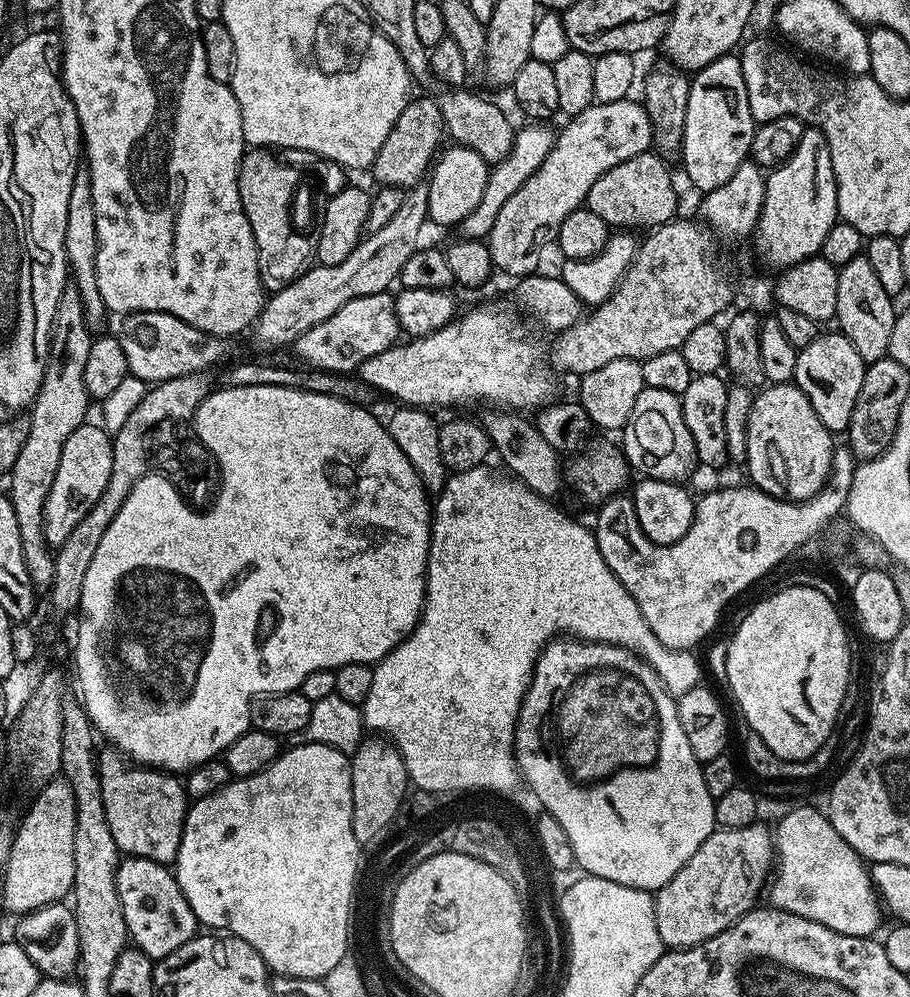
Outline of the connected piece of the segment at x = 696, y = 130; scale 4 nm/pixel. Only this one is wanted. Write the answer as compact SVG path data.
M739 55L719 56L699 69L690 80L686 130L679 151L679 155L684 156L687 183L695 184L700 193L705 193L730 182L730 178L734 178L734 170L749 159L757 127L750 114L750 98L746 94L746 78L742 74Z

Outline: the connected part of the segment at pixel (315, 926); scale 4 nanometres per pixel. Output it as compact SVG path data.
M300 742L297 748L281 751L280 755L276 757L275 762L270 766L263 768L258 774L253 776L241 776L239 778L233 778L229 780L225 788L220 788L217 792L211 792L206 798L195 801L191 805L190 811L186 814L184 819L184 829L182 830L182 842L180 843L180 849L176 855L174 861L174 875L178 886L182 890L182 894L186 898L186 902L190 902L190 910L194 910L197 921L201 925L204 924L205 929L208 930L223 930L225 933L237 936L242 942L246 942L250 946L254 946L254 950L264 959L264 963L268 965L269 969L277 976L293 976L294 978L306 978L307 980L319 980L323 981L324 977L334 968L337 962L340 962L342 958L349 955L350 945L348 942L348 925L350 923L350 917L348 915L352 912L352 891L356 888L356 871L360 868L360 852L362 852L362 845L354 838L354 830L352 829L352 765L349 757L339 752L336 749L332 749L328 745L322 745L317 743Z

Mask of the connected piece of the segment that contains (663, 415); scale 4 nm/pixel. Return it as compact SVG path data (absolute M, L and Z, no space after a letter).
M644 387L634 402L627 426L622 429L622 451L629 465L649 480L687 481L687 476L698 468L694 438L686 430L686 418L682 414L680 396L670 390L654 390Z

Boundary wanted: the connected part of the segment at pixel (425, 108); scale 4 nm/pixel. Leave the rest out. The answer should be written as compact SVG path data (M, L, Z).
M428 96L409 99L406 110L398 114L398 122L394 122L394 130L390 130L386 142L382 142L382 150L378 150L376 160L372 164L371 175L376 175L376 184L389 188L409 190L419 180L429 175L438 153L441 151L440 139L445 139L446 129L439 99L431 100Z

